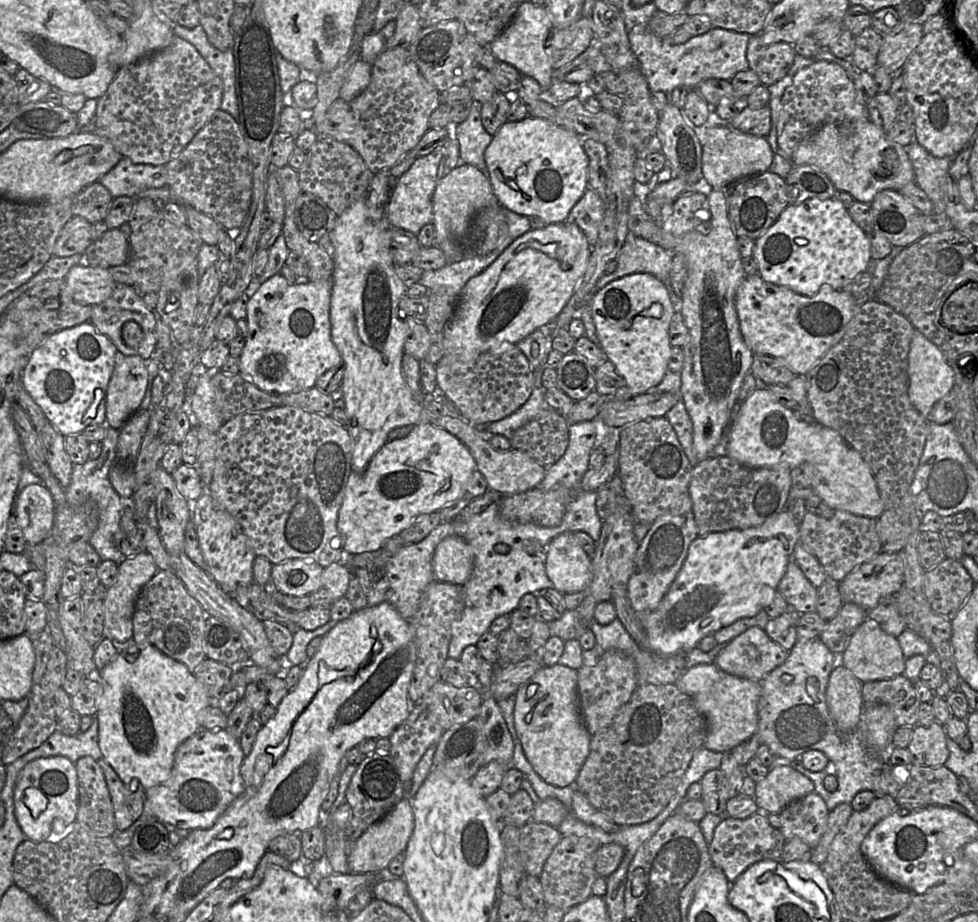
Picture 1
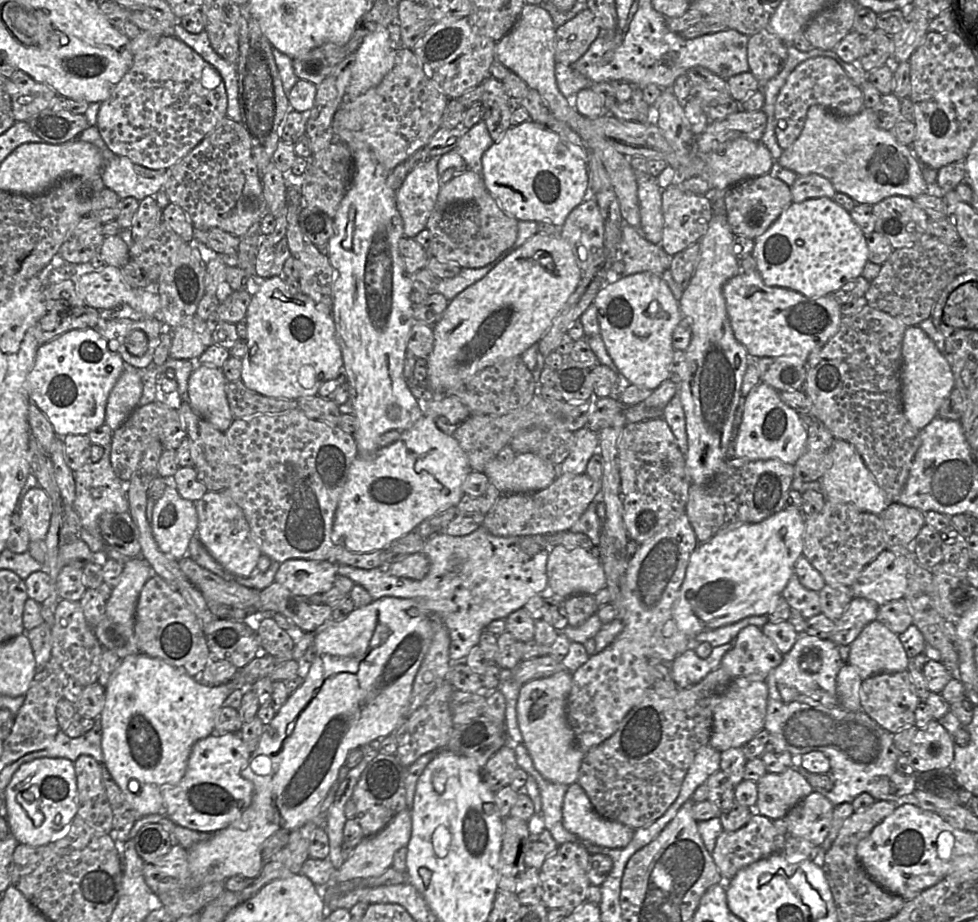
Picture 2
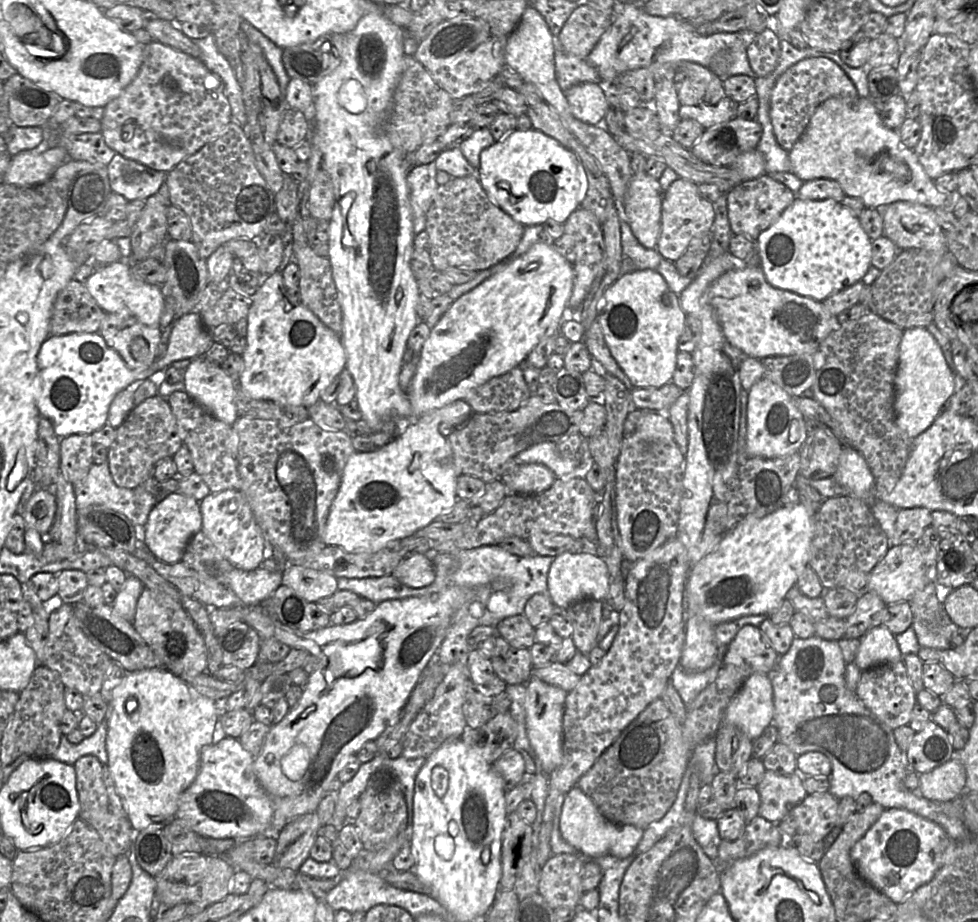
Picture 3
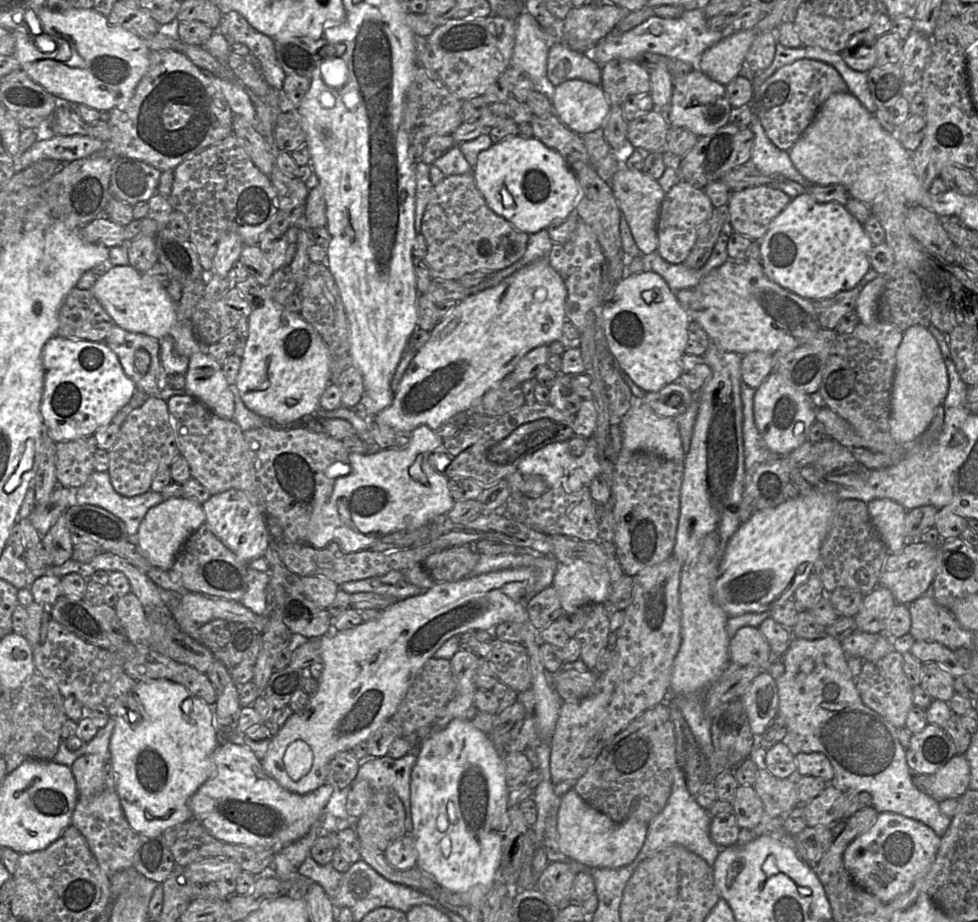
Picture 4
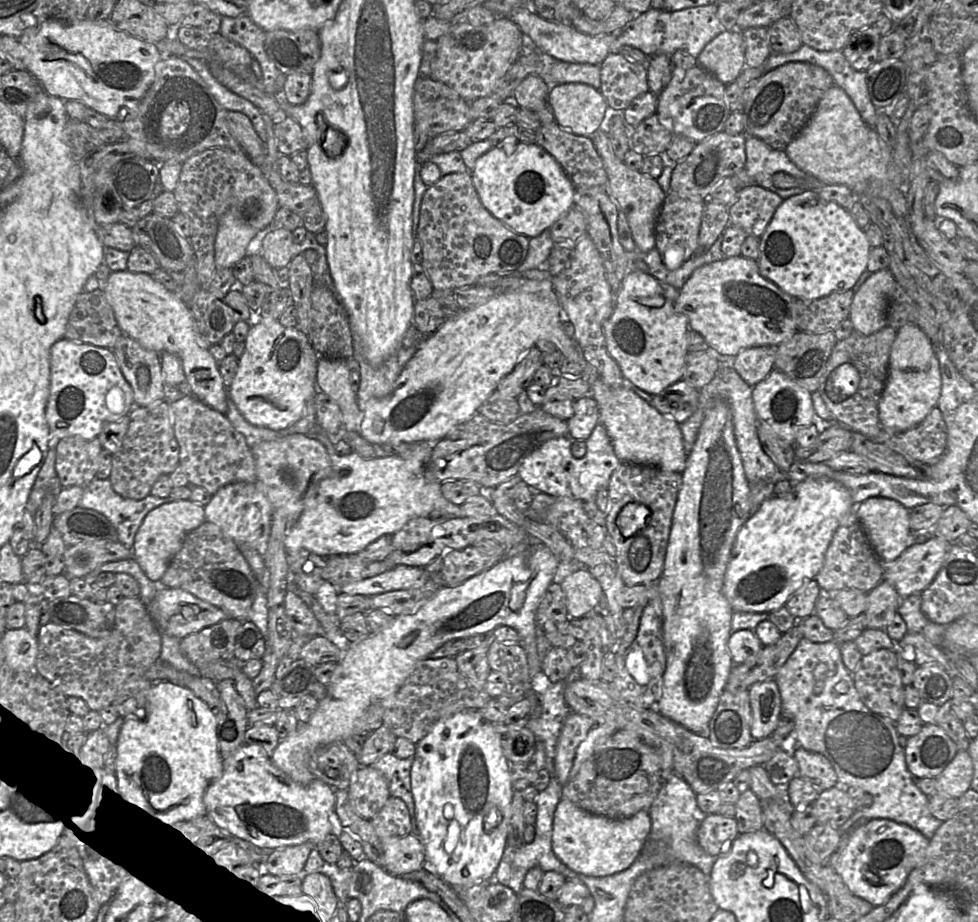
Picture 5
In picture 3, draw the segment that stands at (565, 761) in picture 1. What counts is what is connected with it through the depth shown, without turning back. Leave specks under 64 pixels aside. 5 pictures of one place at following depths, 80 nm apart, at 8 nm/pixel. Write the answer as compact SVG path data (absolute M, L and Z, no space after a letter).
M535 676L530 677L526 686L525 712L527 735L540 764L540 769L549 776L563 762L562 719L567 692Z

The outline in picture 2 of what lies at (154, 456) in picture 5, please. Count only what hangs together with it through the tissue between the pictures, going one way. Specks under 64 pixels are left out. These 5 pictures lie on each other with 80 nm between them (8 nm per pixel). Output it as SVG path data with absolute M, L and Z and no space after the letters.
M157 400L137 407L113 432L110 457L112 468L120 480L128 483L137 470L145 450L153 440L159 440L164 450L175 450L186 436L186 425L177 409Z

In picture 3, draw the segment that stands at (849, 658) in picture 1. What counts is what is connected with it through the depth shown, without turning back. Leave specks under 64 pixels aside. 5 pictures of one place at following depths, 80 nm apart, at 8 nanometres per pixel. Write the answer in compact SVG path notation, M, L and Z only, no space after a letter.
M884 625L874 627L860 638L854 663L861 671L883 663L903 660L896 636Z

